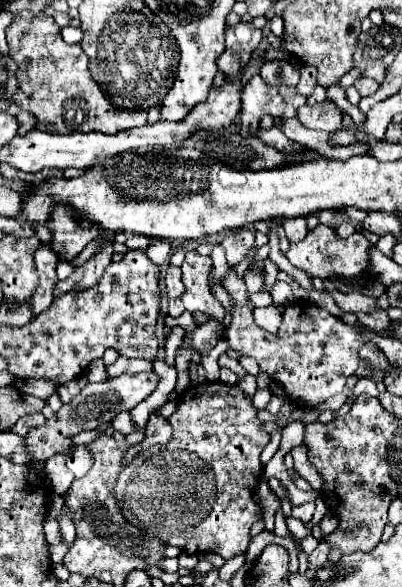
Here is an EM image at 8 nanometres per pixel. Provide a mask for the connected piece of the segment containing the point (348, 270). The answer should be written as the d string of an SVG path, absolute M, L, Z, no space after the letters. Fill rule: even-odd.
M319 224L309 234L297 244L291 244L287 250L289 262L307 272L309 276L319 276L319 278L343 278L343 276L359 276L369 270L369 260L367 260L367 250L369 250L369 240L361 234L355 232L349 238L339 238L331 226Z

